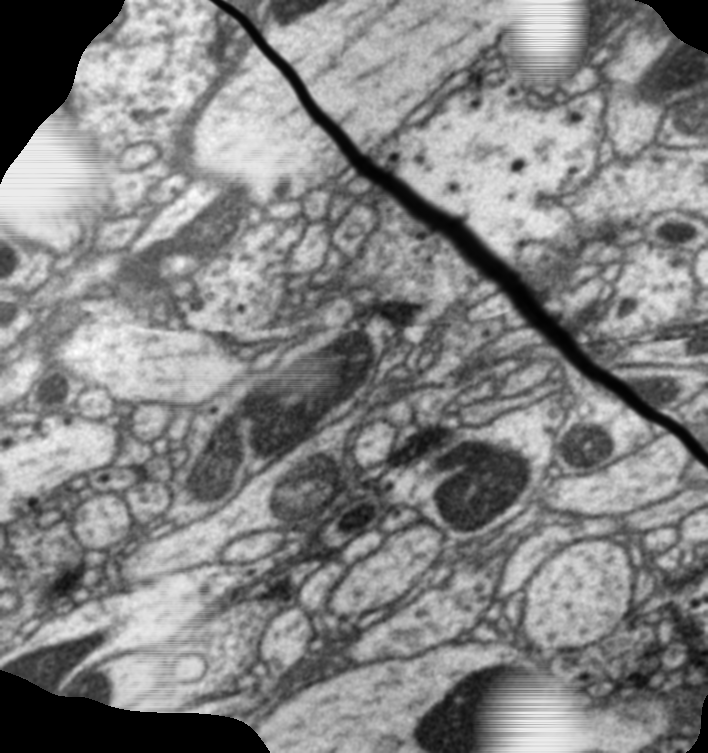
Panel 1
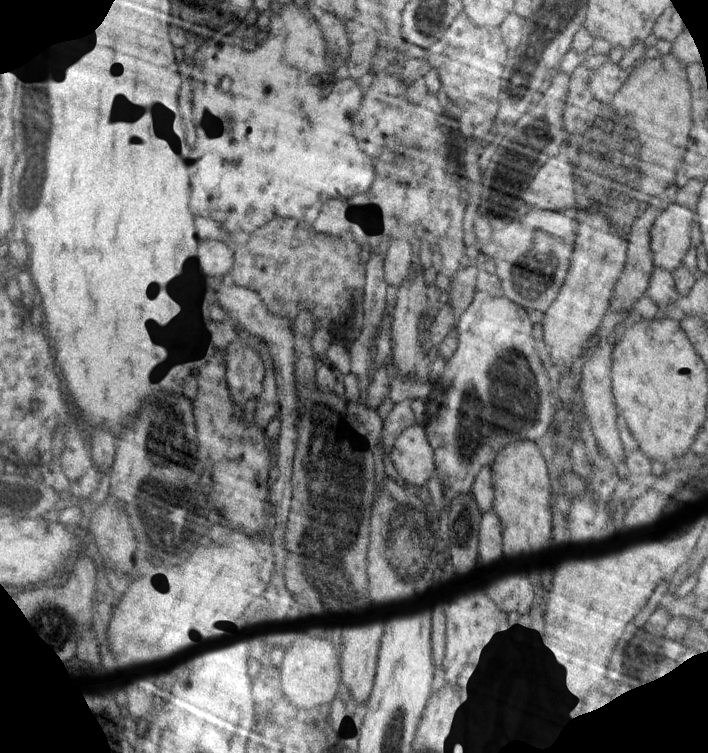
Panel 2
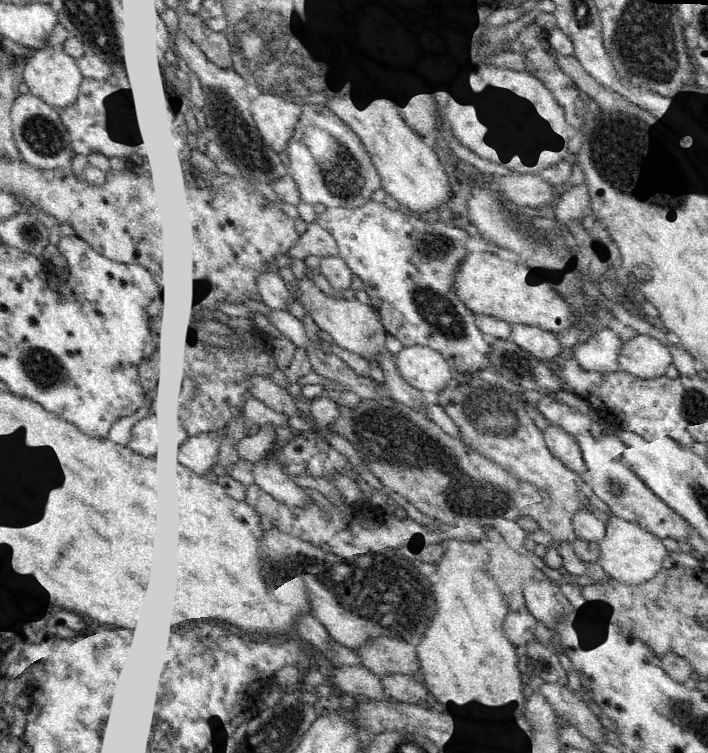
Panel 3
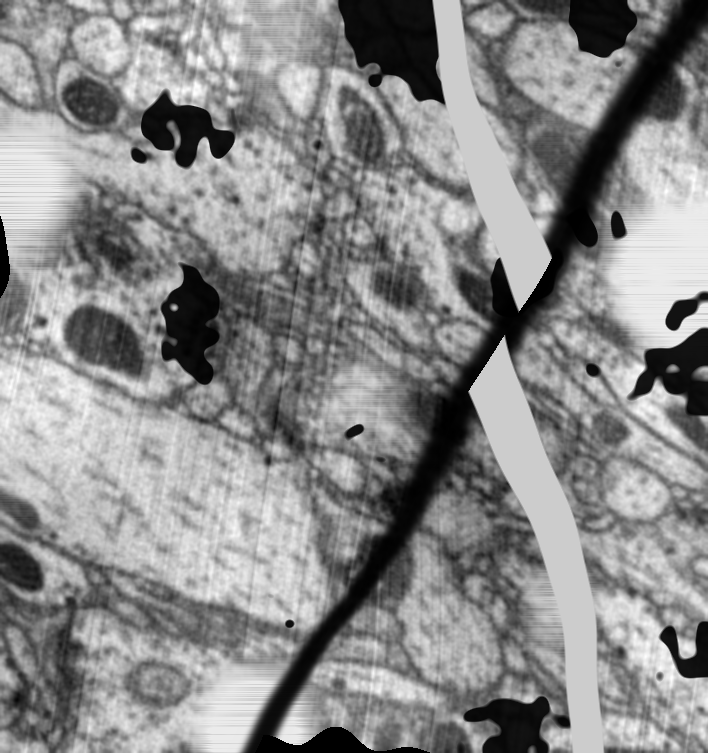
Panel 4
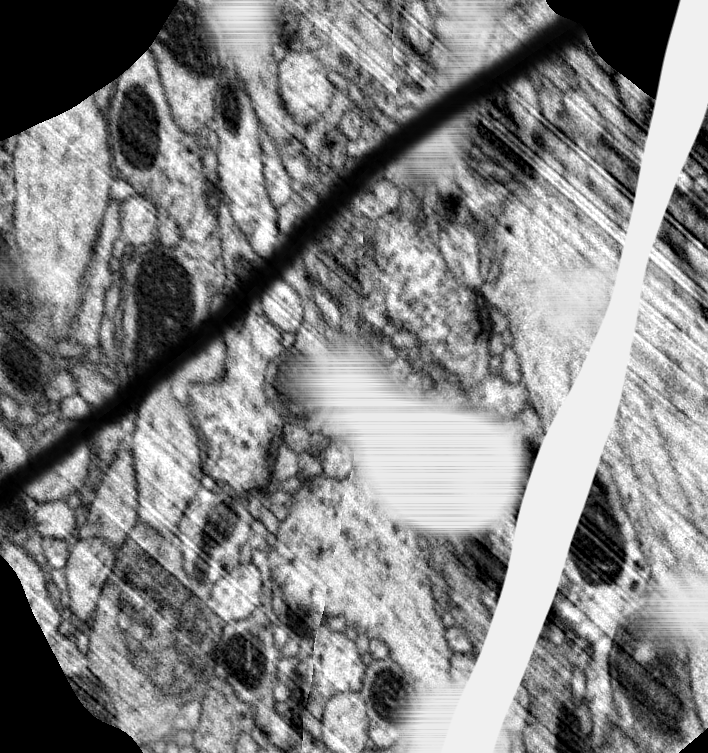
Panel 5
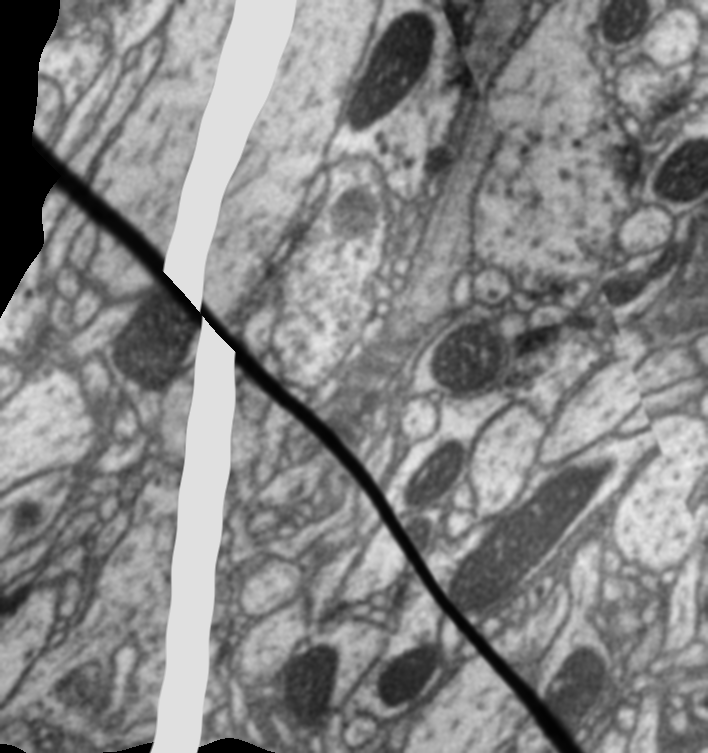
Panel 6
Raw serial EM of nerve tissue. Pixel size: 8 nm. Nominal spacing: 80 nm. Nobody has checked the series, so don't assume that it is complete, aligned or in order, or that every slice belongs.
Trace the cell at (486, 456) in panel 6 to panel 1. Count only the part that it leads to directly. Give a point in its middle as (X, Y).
(407, 557)

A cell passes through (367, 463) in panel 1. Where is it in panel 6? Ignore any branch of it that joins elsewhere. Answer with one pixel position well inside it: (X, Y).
(419, 418)

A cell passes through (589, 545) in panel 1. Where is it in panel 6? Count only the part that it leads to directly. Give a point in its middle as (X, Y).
(672, 495)

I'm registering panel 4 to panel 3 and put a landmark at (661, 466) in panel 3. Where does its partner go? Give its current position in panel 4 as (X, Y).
(656, 405)

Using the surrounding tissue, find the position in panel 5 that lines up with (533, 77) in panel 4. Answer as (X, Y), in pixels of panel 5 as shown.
(79, 463)

